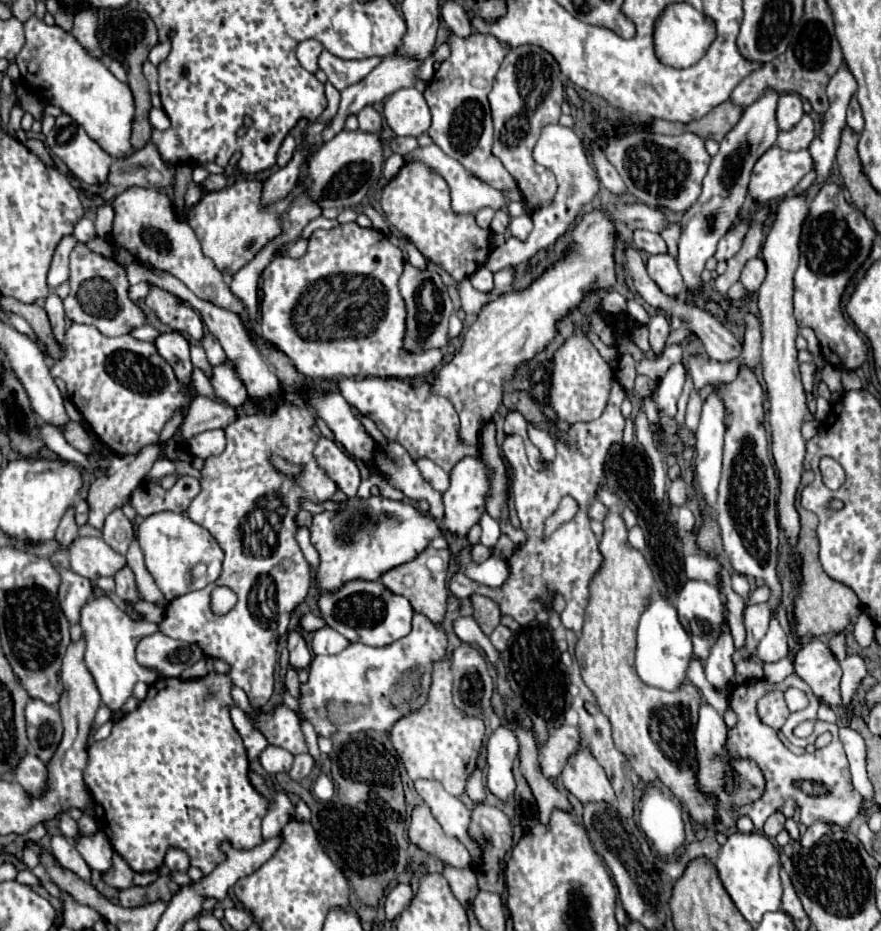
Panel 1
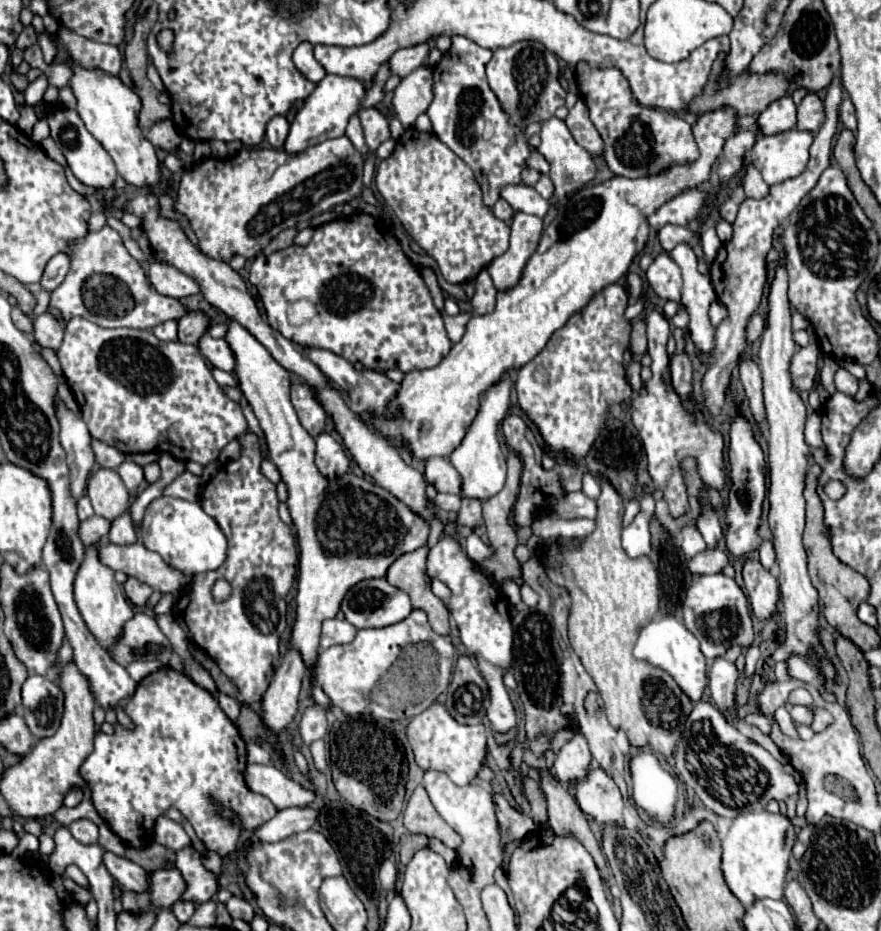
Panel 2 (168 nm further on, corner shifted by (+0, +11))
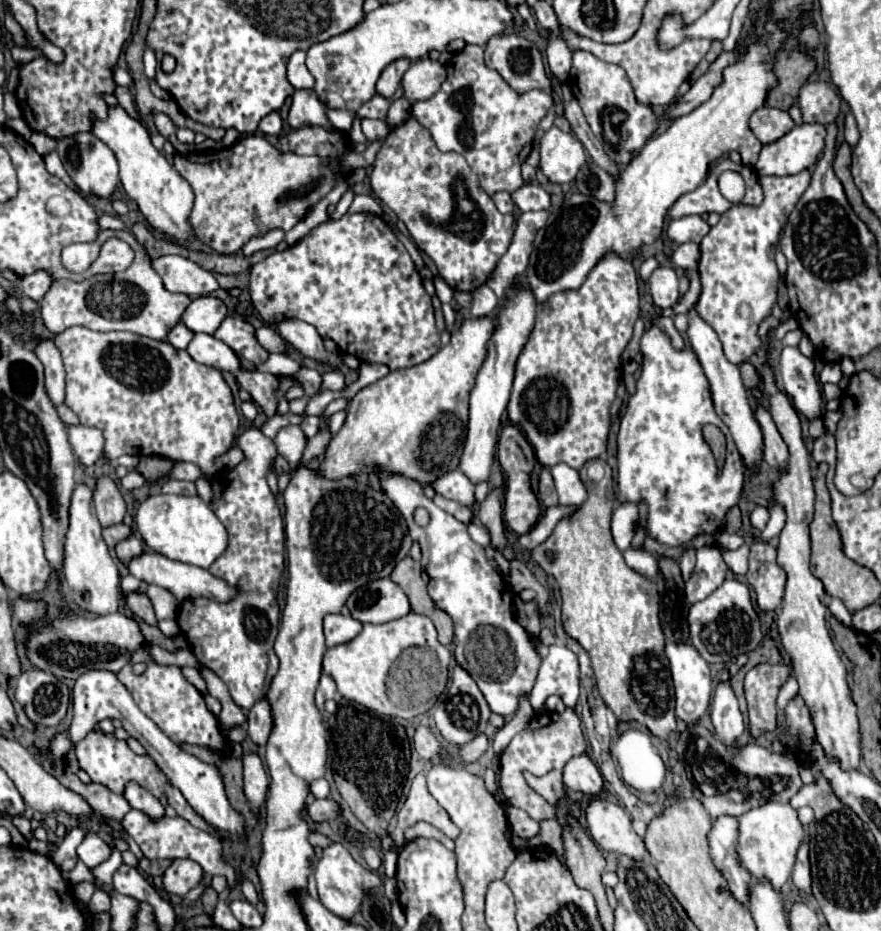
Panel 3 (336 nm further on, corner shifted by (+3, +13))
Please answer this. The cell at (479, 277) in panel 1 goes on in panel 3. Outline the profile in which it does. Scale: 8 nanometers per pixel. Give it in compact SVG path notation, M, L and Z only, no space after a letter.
M483 284L483 286L479 286L479 288L473 292L471 314L473 314L475 318L485 316L485 314L491 314L491 312L495 312L497 304L499 304L499 298L495 296L495 292L493 292L487 284Z

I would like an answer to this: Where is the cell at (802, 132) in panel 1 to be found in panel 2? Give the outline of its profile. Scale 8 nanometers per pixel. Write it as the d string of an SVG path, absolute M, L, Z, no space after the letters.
M806 94L806 98L798 106L798 130L816 132L824 122L824 106L816 94Z

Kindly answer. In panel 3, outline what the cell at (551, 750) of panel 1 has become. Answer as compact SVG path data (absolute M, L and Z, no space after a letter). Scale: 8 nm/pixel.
M589 756L571 758L563 768L563 782L569 790L599 796L603 792L603 776Z

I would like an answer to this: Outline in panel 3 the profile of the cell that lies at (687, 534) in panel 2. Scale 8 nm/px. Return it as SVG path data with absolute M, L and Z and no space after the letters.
M685 550L685 554L679 560L679 566L681 566L681 574L683 574L685 582L687 582L691 578L691 574L693 574L693 568L695 568L695 552Z

